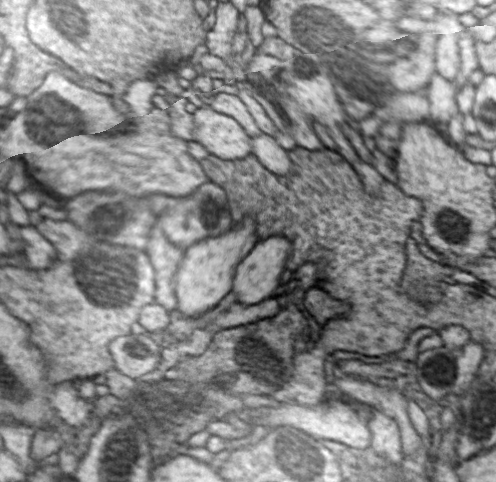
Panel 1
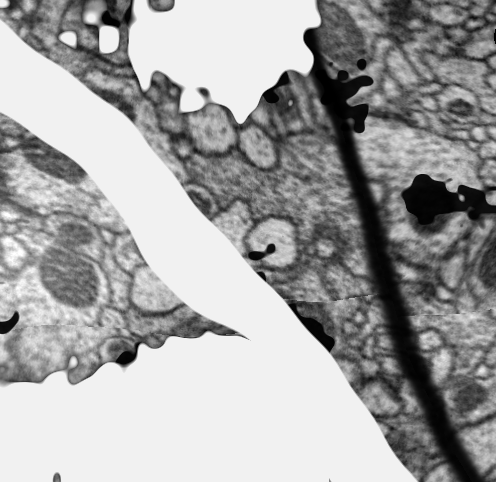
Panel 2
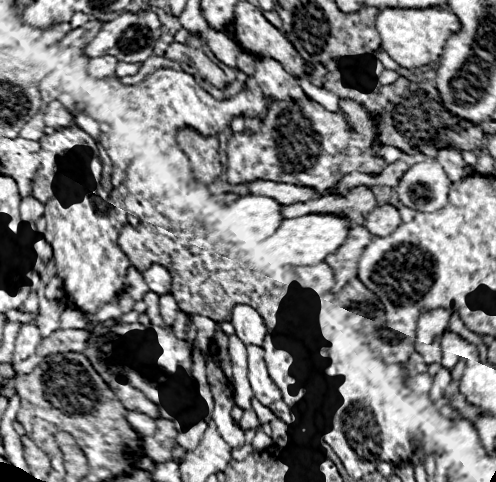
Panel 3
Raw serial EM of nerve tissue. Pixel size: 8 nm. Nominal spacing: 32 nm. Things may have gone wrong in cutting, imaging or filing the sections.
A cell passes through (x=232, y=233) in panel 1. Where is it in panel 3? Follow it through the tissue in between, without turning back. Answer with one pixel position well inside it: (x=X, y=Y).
(x=305, y=240)

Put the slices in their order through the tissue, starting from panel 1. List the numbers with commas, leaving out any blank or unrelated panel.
1, 3, 2

